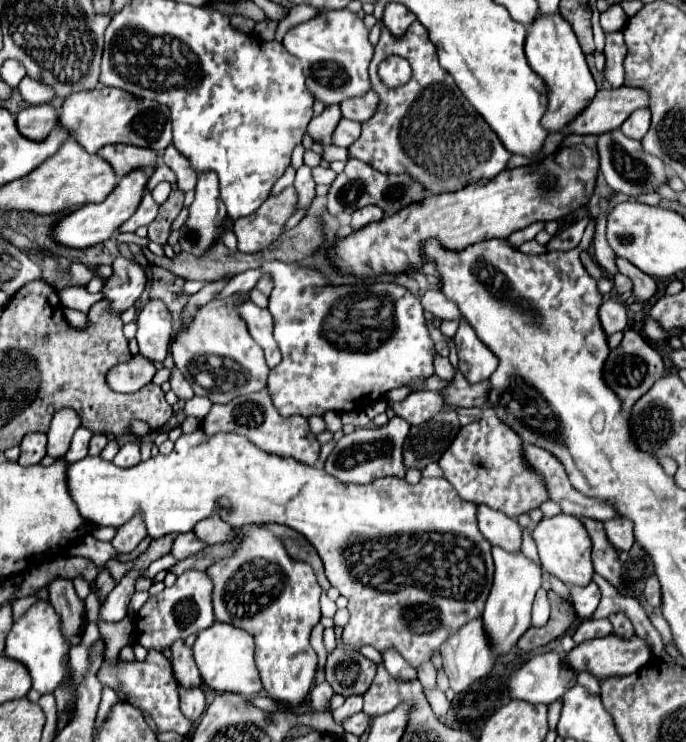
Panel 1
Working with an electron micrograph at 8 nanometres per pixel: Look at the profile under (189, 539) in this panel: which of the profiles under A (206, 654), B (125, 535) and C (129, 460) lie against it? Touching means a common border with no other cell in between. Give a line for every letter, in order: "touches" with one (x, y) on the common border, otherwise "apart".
A: apart
B: apart
C: apart

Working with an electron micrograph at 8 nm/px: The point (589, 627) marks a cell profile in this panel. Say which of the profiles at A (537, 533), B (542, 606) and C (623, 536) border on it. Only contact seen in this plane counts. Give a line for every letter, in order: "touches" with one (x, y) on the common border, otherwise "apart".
A: apart
B: apart
C: apart

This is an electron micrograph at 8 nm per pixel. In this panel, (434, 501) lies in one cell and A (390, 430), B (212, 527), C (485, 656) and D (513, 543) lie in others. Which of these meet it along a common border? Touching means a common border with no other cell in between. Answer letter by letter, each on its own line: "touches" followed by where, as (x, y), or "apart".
A: touches (359, 482)
B: touches (211, 515)
C: touches (458, 630)
D: touches (479, 529)

